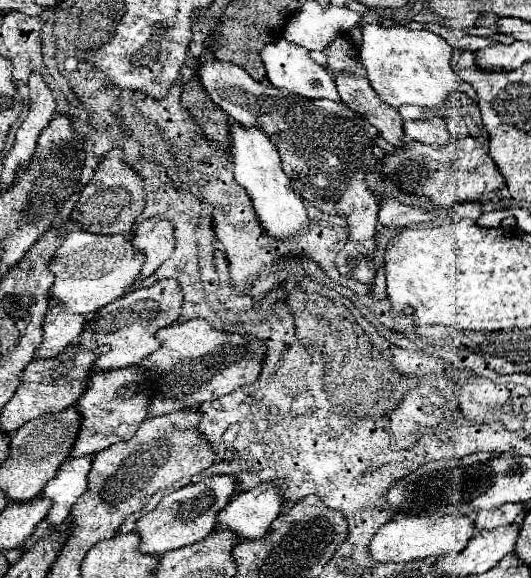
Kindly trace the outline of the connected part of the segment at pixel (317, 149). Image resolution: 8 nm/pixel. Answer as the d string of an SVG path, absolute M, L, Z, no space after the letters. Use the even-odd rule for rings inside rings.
M216 60L206 62L200 68L200 78L202 78L202 84L208 90L210 98L214 98L214 102L218 102L218 106L222 106L226 114L230 114L244 128L258 128L264 134L268 134L270 142L274 142L274 146L280 154L284 174L288 174L288 178L294 184L296 194L302 200L310 202L312 206L316 206L322 212L338 214L338 216L346 218L346 224L350 228L350 238L336 256L336 268L342 276L350 276L352 280L362 282L362 284L372 284L372 280L376 276L376 266L372 262L372 254L376 250L374 236L376 236L376 222L378 222L378 204L376 204L376 198L368 192L364 178L368 172L368 163L371 163L374 158L373 150L376 150L371 147L384 142L378 136L376 128L370 122L366 122L362 116L352 112L346 104L336 104L336 102L328 102L328 100L314 102L314 100L306 100L306 98L288 94L286 90L276 90L272 86L264 86L264 84L252 80L246 70L242 70L234 64L228 64L228 62L216 62Z

